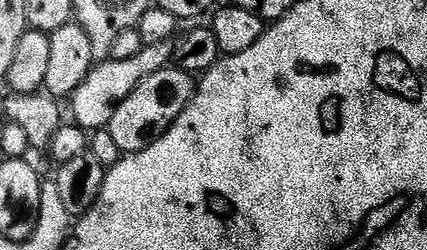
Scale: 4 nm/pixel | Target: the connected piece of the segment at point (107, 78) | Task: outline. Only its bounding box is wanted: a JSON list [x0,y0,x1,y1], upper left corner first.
[70,40,174,130]

